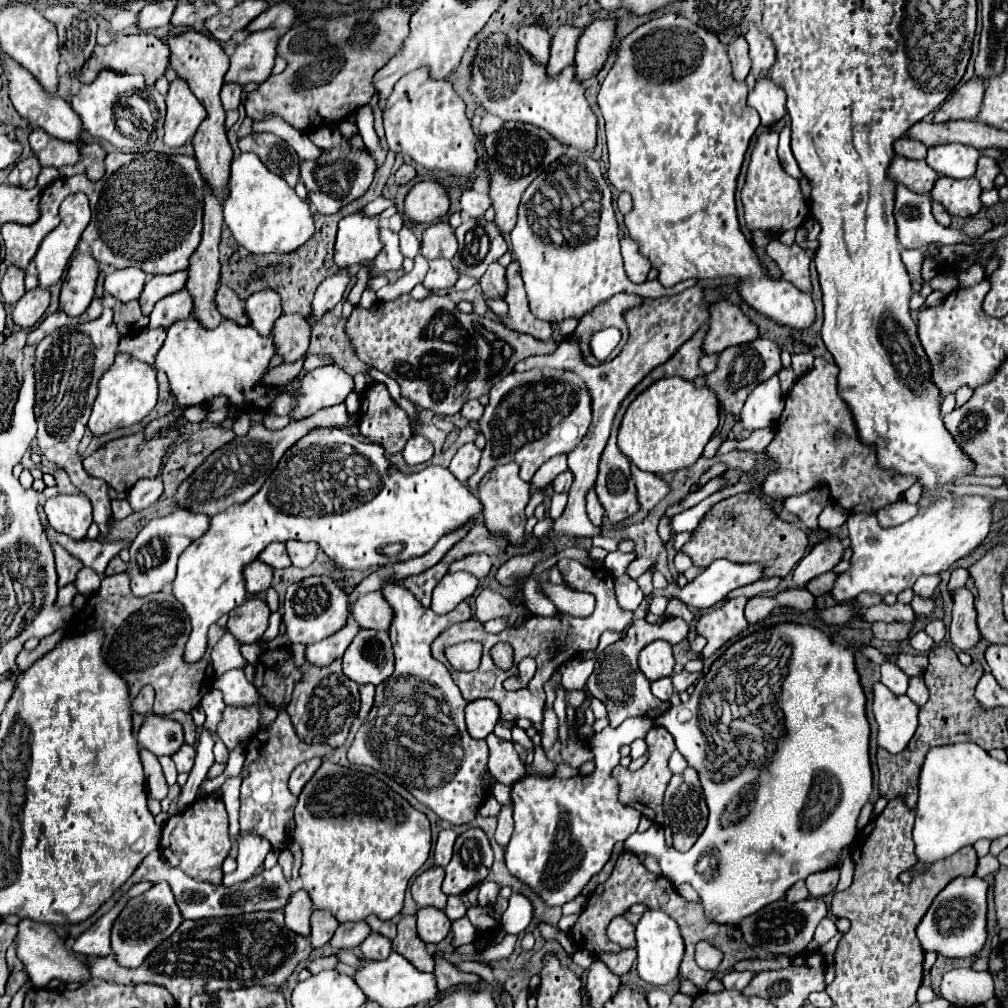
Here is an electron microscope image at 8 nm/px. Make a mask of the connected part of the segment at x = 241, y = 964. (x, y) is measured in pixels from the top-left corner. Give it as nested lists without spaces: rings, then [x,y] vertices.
[[[273,911],[273,913],[245,913],[245,915],[235,915],[235,917],[215,917],[215,919],[201,919],[201,921],[183,921],[181,927],[177,929],[177,933],[173,933],[167,941],[163,941],[163,943],[145,959],[145,963],[143,963],[141,967],[137,967],[137,969],[121,969],[121,965],[117,965],[117,963],[113,961],[113,955],[105,957],[105,959],[87,959],[87,957],[81,957],[81,959],[89,961],[89,969],[91,969],[93,977],[97,977],[97,979],[113,979],[113,981],[117,981],[117,983],[133,983],[133,985],[135,985],[135,983],[155,983],[155,985],[165,987],[165,989],[175,997],[175,1001],[177,1001],[179,1007],[189,1007],[189,999],[191,999],[193,995],[199,995],[199,993],[215,993],[215,991],[219,991],[219,989],[239,989],[239,987],[251,987],[251,985],[263,985],[263,987],[267,987],[267,985],[281,985],[281,983],[285,983],[287,977],[295,971],[297,965],[301,965],[301,963],[305,963],[305,961],[309,959],[309,955],[311,955],[311,945],[309,945],[307,937],[297,937],[295,933],[289,933],[289,929],[287,929],[285,923],[283,923],[283,913]]]

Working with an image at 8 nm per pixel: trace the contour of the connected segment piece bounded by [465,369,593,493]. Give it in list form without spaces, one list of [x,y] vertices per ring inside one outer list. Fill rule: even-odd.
[[[533,369],[533,371],[525,371],[525,373],[509,373],[507,377],[503,377],[501,381],[497,381],[497,385],[491,387],[489,391],[489,403],[485,407],[483,417],[479,419],[479,429],[487,439],[487,447],[483,449],[483,457],[481,457],[481,465],[479,469],[467,479],[467,487],[477,493],[479,481],[483,479],[485,473],[489,473],[493,467],[509,463],[509,461],[517,461],[521,465],[521,479],[523,481],[531,481],[533,473],[551,457],[561,455],[561,453],[569,453],[587,433],[589,425],[591,425],[591,395],[589,389],[585,385],[585,381],[581,377],[577,377],[571,371],[565,369]]]

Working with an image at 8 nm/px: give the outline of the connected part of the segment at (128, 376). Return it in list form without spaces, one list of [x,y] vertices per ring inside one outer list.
[[[117,353],[115,363],[99,381],[99,395],[93,405],[93,413],[87,427],[93,431],[93,435],[103,435],[119,427],[129,427],[141,421],[155,407],[155,403],[157,403],[155,369],[127,353]]]

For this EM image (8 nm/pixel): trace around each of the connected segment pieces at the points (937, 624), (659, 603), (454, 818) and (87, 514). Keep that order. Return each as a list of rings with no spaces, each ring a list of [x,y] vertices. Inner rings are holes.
[[[931,621],[927,627],[925,627],[925,633],[929,633],[929,637],[935,639],[935,643],[941,643],[947,635],[947,627],[943,621]]]
[[[663,595],[653,597],[653,601],[651,601],[651,605],[649,605],[649,613],[657,615],[657,617],[663,617],[663,615],[665,615],[665,609],[667,609],[667,603],[669,603],[669,599],[663,597]]]
[[[385,585],[385,599],[395,609],[395,619],[389,629],[397,665],[393,675],[377,685],[375,693],[375,705],[371,713],[367,715],[365,723],[355,735],[353,745],[349,747],[349,761],[357,765],[373,767],[389,777],[393,777],[399,785],[403,785],[419,803],[429,807],[439,819],[449,821],[451,825],[463,825],[475,819],[477,809],[481,807],[483,799],[487,799],[487,789],[483,787],[487,769],[487,743],[475,741],[469,737],[465,727],[463,709],[467,701],[461,697],[457,685],[451,679],[451,673],[447,667],[431,657],[431,643],[433,639],[447,629],[453,623],[469,621],[471,619],[471,607],[463,601],[459,603],[451,613],[447,615],[435,615],[431,609],[425,609],[413,593],[409,593],[401,585]],[[419,723],[427,723],[427,729],[419,727]]]
[[[55,495],[45,501],[43,509],[49,525],[73,539],[83,539],[93,523],[91,501],[85,495]]]

